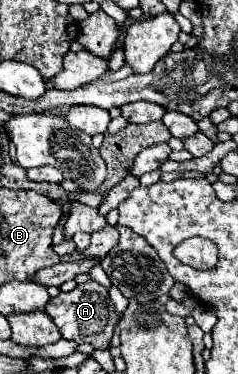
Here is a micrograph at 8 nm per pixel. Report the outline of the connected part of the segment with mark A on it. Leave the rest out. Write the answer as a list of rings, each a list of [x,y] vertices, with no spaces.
[[[93,280],[79,284],[71,292],[61,292],[59,296],[51,298],[45,312],[51,316],[55,326],[61,330],[63,338],[73,340],[77,344],[89,342],[95,348],[107,348],[109,346],[111,336],[113,336],[113,326],[117,324],[117,314],[115,314],[111,300],[109,300],[107,288],[103,288],[101,284],[97,284]]]

